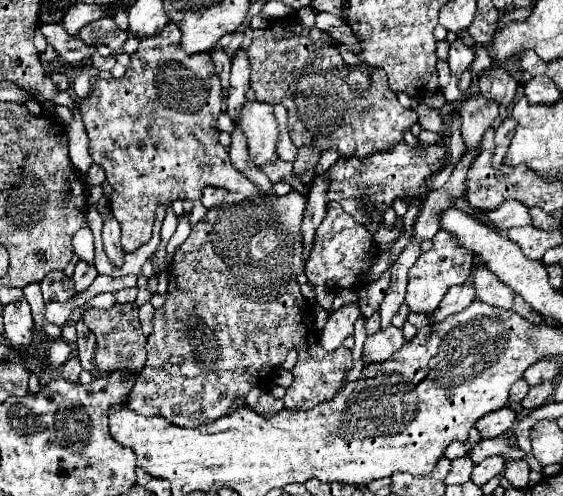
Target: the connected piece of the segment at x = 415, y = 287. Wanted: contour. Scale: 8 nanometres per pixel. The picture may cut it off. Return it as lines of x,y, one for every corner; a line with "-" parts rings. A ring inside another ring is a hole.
439,229
433,237
433,247
429,251
421,253
417,263
411,267
407,295
405,295
405,301
411,311
431,315
439,307
443,295
447,293
447,289
451,285
463,285
469,281
469,277
473,273
473,253
459,249
459,245
455,245
453,241
455,239
445,229

